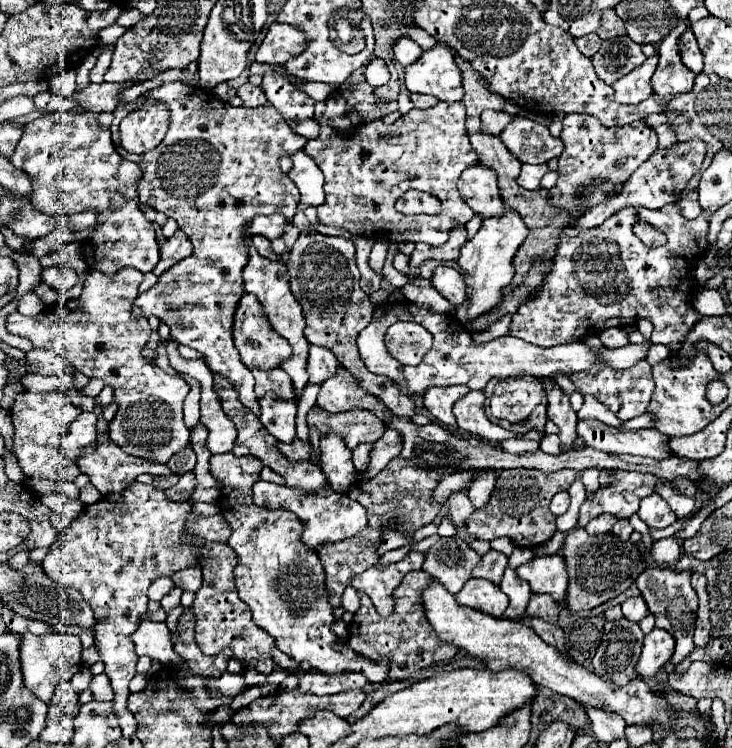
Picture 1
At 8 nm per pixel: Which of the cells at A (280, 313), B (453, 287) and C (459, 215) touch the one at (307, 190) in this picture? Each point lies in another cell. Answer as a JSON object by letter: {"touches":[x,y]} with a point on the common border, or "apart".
{"A":"apart","B":"apart","C":{"touches":[321,171]}}

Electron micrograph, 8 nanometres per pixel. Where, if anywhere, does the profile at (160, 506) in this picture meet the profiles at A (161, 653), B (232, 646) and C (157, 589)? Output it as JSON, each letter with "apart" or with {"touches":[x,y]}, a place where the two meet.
{"A":{"touches":[132,641]},"B":{"touches":[198,551]},"C":{"touches":[153,581]}}

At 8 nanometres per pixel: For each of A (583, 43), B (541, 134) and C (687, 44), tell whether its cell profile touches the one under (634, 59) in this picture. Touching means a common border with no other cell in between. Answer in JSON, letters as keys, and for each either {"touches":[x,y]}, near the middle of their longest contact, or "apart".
{"A":{"touches":[597,50]},"B":"apart","C":"apart"}

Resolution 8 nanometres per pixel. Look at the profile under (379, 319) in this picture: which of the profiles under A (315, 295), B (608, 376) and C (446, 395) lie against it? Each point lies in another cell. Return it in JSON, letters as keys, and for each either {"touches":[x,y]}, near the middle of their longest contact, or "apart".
{"A":{"touches":[367,367]},"B":{"touches":[608,364]},"C":{"touches":[447,386]}}

